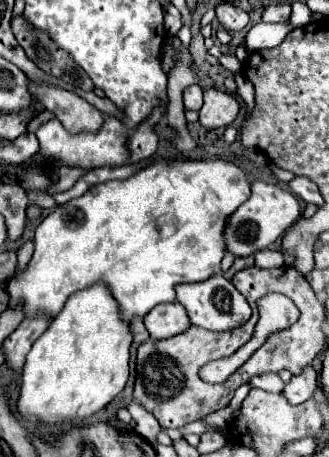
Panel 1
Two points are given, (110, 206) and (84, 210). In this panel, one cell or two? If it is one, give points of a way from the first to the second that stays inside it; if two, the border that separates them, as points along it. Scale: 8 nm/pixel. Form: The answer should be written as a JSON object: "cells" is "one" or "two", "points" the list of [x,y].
{"cells":"one","points":[[97,211]]}

